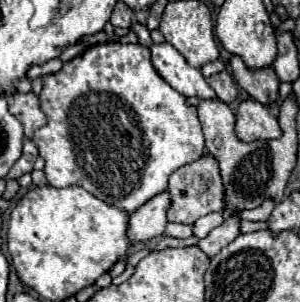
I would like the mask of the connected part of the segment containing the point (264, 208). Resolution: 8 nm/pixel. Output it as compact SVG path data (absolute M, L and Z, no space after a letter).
M265 199L263 205L259 205L255 209L245 209L241 213L241 219L247 219L247 221L267 221L269 215L271 215L271 211L273 211L273 207L275 207L275 201Z

